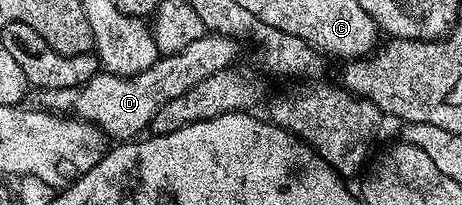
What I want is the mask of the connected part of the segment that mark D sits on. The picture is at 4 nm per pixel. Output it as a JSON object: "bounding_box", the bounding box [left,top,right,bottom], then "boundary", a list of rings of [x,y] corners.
{"bounding_box":[74,32,239,143],"boundary":[[[208,32],[201,39],[189,43],[189,47],[176,53],[160,56],[155,65],[131,77],[119,77],[117,74],[100,71],[91,82],[83,86],[81,92],[76,96],[74,112],[84,121],[95,122],[112,142],[126,143],[138,138],[142,134],[139,132],[150,126],[153,115],[157,115],[157,111],[161,107],[165,107],[165,103],[169,103],[169,99],[177,99],[177,95],[185,95],[185,91],[189,91],[189,87],[197,87],[197,83],[201,83],[201,79],[209,79],[209,75],[217,75],[217,71],[232,68],[236,64],[235,56],[239,53],[239,49],[235,45],[238,44],[234,37]]]}

